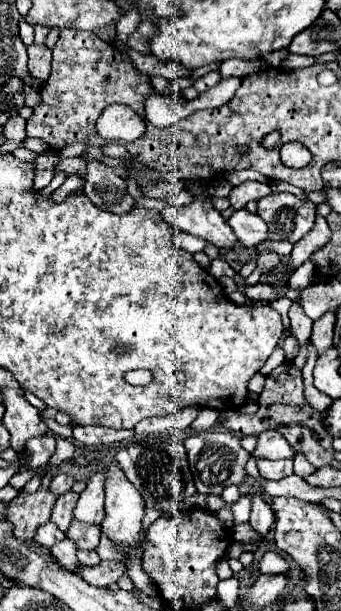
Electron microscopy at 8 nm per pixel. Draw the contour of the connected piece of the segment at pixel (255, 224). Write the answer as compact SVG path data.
M246 208L234 210L232 216L226 222L232 226L238 242L244 248L254 248L256 244L268 240L268 226L266 226L266 222L258 214L248 212Z

